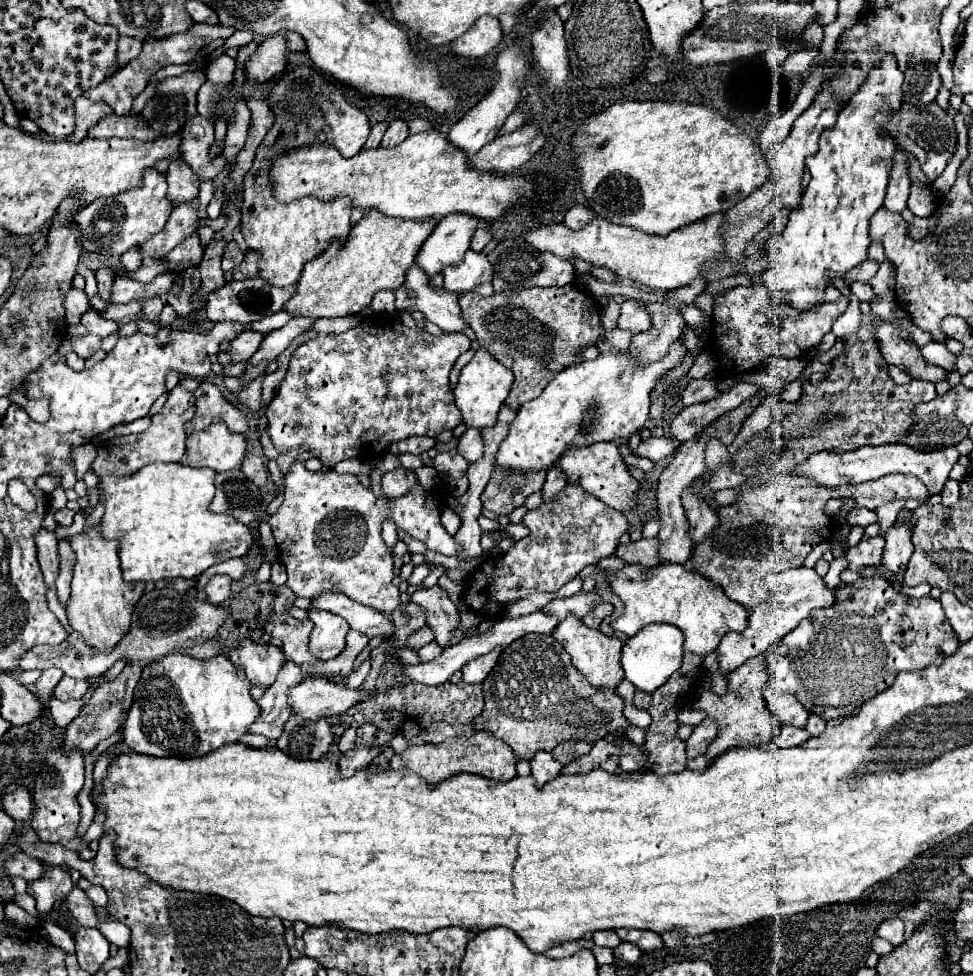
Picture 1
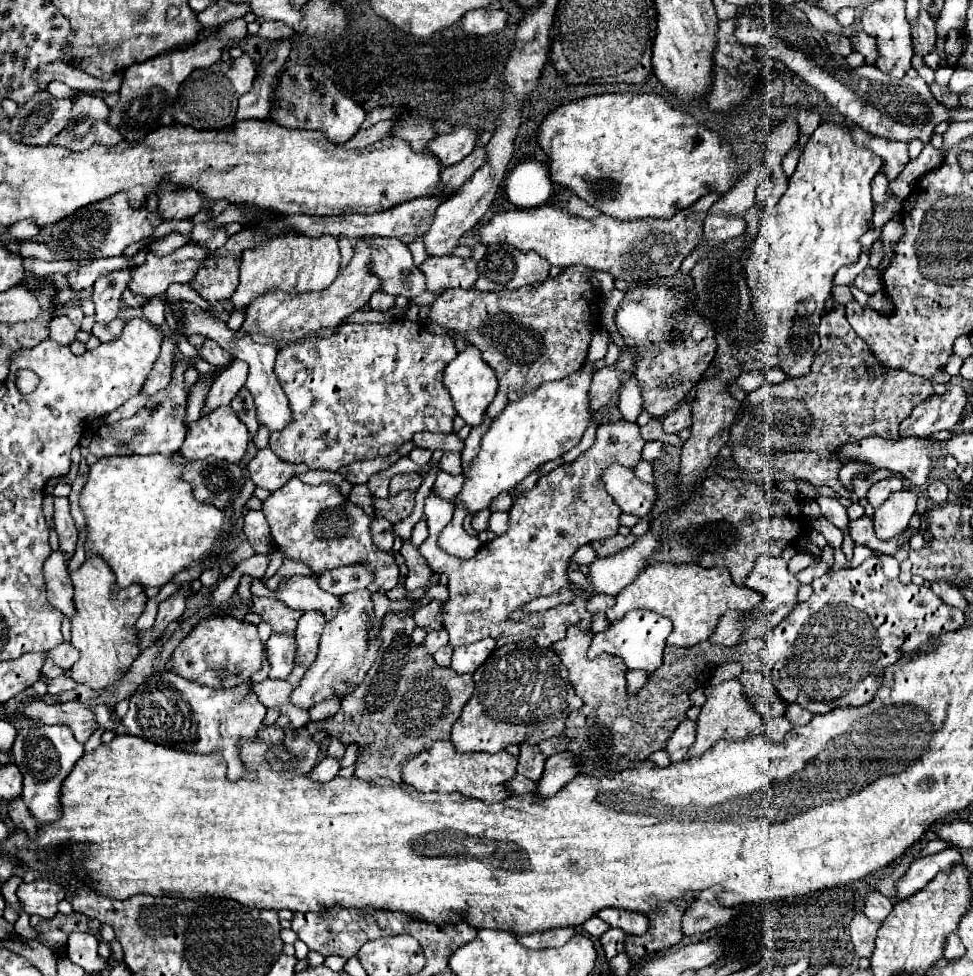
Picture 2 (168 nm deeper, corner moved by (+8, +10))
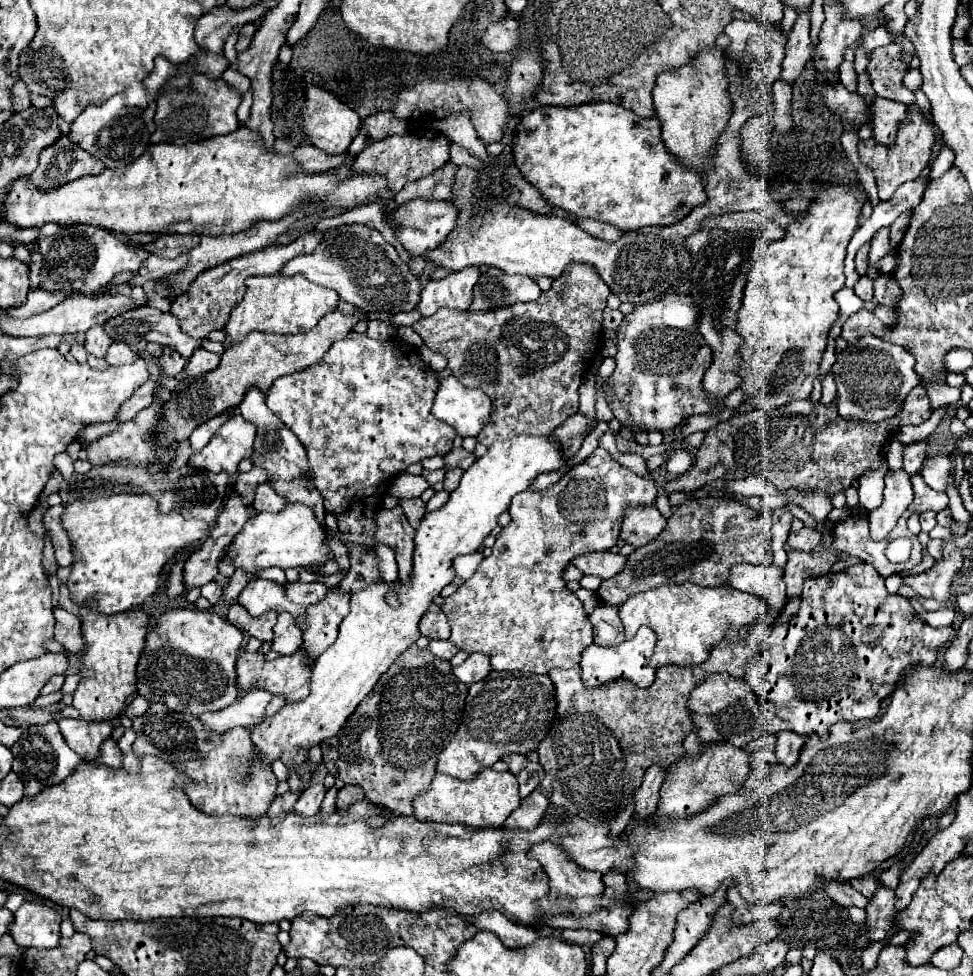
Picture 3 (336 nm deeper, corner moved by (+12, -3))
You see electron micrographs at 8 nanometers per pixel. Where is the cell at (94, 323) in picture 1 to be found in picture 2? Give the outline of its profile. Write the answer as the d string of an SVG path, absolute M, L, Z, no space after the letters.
M113 319L109 325L95 323L91 333L93 333L101 343L105 343L105 341L113 341L113 339L117 339L117 335L121 333L121 327L123 327L123 325L125 325L125 321L121 321L121 319Z

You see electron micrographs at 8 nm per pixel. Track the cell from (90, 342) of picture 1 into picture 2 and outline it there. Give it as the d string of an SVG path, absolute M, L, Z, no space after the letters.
M55 317L51 323L49 323L49 337L61 345L71 345L75 341L75 335L77 335L77 327L65 317Z

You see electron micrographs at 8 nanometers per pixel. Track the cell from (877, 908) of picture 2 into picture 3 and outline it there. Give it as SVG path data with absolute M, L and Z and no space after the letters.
M821 880L823 892L835 900L841 906L857 906L857 908L865 908L867 906L867 898L863 894L859 894L857 890L851 888L851 884L847 882L835 882L835 880Z

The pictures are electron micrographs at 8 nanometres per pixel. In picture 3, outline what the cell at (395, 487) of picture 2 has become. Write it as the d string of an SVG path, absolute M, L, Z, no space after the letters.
M411 498L411 500L401 500L399 504L401 504L401 508L403 508L403 512L405 512L407 520L409 520L409 524L413 528L417 528L419 522L421 522L421 518L423 518L423 514L425 514L425 502L421 498Z

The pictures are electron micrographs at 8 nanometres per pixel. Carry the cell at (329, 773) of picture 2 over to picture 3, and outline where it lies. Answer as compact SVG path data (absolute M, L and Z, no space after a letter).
M311 784L299 796L299 800L295 804L295 812L299 816L315 816L319 812L319 808L321 808L323 796L325 796L325 786L323 784Z

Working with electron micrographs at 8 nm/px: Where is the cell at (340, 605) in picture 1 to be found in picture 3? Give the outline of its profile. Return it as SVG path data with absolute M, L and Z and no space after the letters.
M253 578L251 582L247 582L247 586L239 594L239 604L247 608L247 612L253 616L261 616L267 610L275 610L293 614L297 624L305 622L305 608L289 602L289 598L285 596L285 588L271 580Z

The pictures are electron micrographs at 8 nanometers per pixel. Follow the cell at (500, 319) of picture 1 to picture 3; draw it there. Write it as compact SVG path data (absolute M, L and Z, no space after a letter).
M571 262L565 272L553 280L551 290L541 292L535 302L517 302L507 308L469 312L469 310L439 310L429 318L421 318L413 324L413 330L421 336L427 348L447 358L451 374L467 388L481 388L493 404L491 422L479 432L477 442L491 446L497 440L507 440L519 434L549 436L569 416L579 410L579 386L587 372L589 360L597 354L601 344L601 320L607 306L609 286L597 276L599 272L581 262Z

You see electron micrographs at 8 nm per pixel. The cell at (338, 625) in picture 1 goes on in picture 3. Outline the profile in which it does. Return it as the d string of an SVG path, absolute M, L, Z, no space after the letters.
M303 650L295 652L293 656L281 656L273 662L265 660L261 652L241 652L237 658L237 688L241 692L267 690L273 696L285 696L287 704L295 704L309 694L309 676L311 668L307 666Z

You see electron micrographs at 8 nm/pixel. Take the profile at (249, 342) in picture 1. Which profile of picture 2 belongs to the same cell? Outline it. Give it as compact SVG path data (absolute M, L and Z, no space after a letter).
M205 339L199 353L201 353L201 359L205 359L207 363L211 363L215 367L227 367L233 361L233 355L229 355L229 353L223 355L223 347L219 347L213 339Z

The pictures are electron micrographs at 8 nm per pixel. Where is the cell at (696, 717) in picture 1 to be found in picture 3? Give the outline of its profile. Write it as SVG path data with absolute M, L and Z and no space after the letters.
M709 674L697 688L693 688L687 708L691 712L693 728L697 730L699 742L703 746L727 742L741 748L747 742L763 736L757 696L753 688L747 688L747 684L741 678L733 678L729 674Z

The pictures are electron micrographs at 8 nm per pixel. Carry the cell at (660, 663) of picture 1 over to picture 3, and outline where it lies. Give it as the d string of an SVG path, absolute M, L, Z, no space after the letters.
M643 626L633 640L625 640L619 646L611 646L611 648L603 648L597 644L591 644L589 648L585 648L581 652L581 680L585 682L587 688L599 688L603 684L609 684L613 680L629 680L633 684L637 684L639 688L647 688L653 684L655 680L655 670L649 666L649 658L653 656L655 650L655 632L647 626Z

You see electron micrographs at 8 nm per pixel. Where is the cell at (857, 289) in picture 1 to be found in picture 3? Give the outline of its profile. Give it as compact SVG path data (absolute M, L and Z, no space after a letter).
M867 274L857 280L857 284L855 284L853 290L855 290L855 294L857 294L863 302L873 300L873 280L871 280Z

